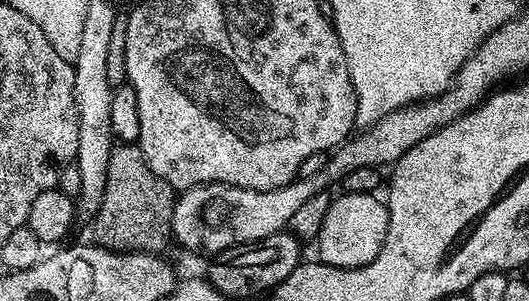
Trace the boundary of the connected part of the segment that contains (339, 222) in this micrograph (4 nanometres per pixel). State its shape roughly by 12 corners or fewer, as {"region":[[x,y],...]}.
{"region":[[340,192],[316,238],[328,267],[380,255],[389,208],[373,193]]}

